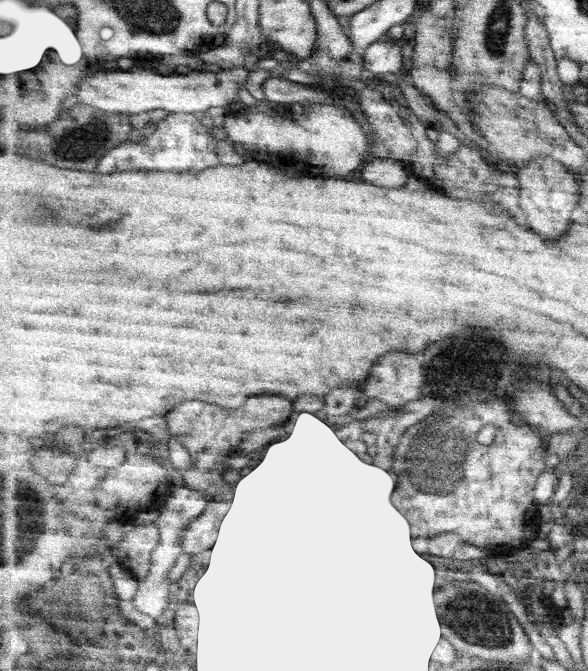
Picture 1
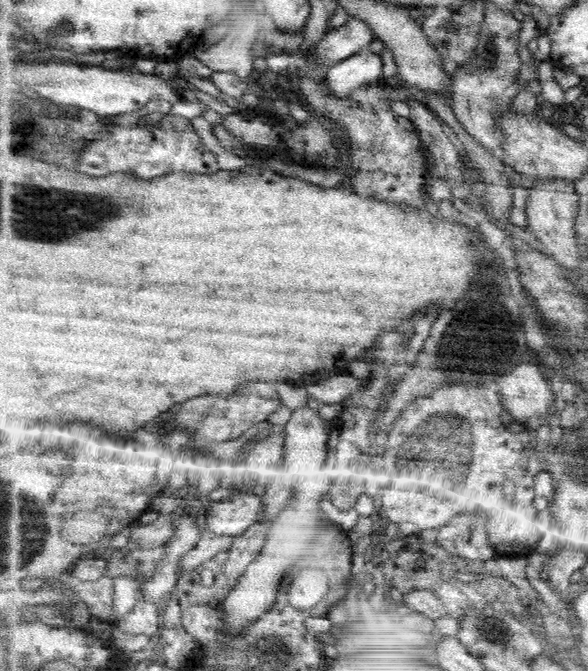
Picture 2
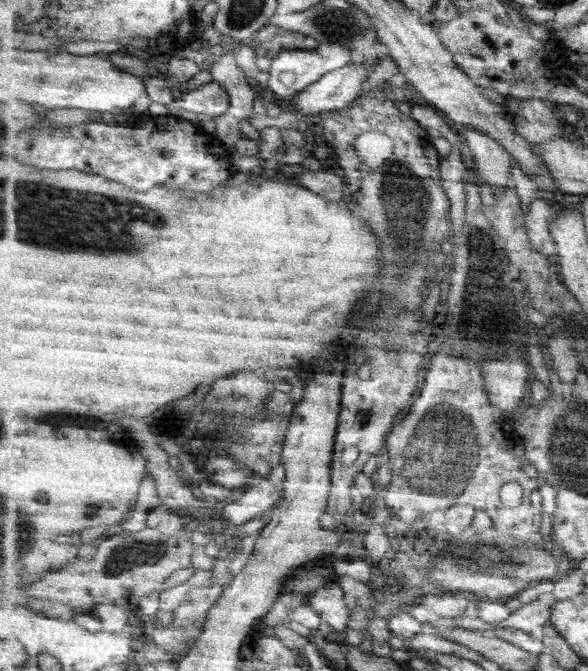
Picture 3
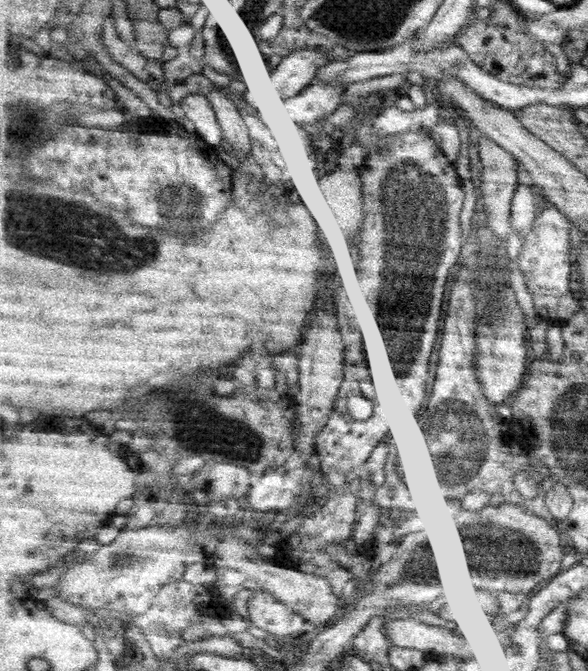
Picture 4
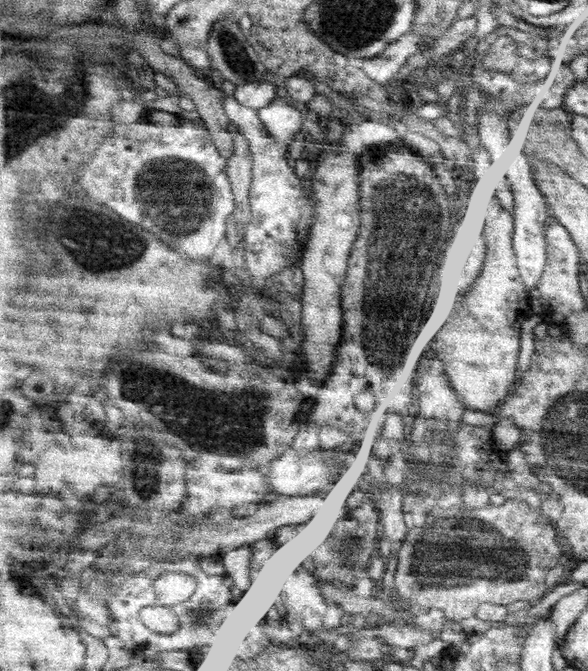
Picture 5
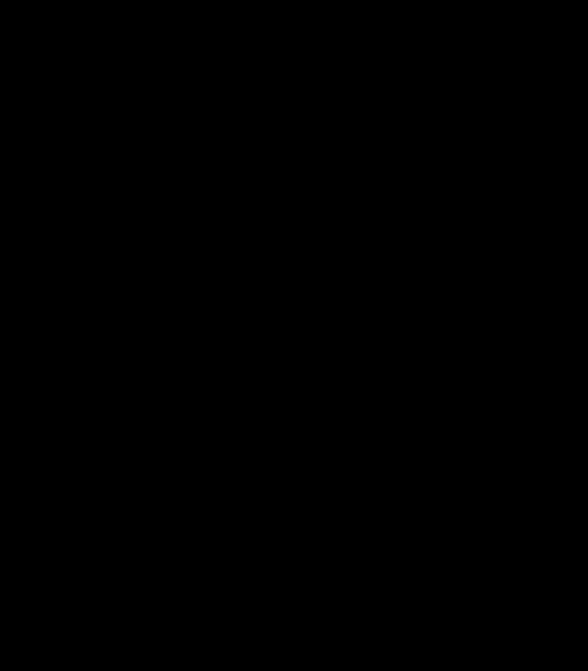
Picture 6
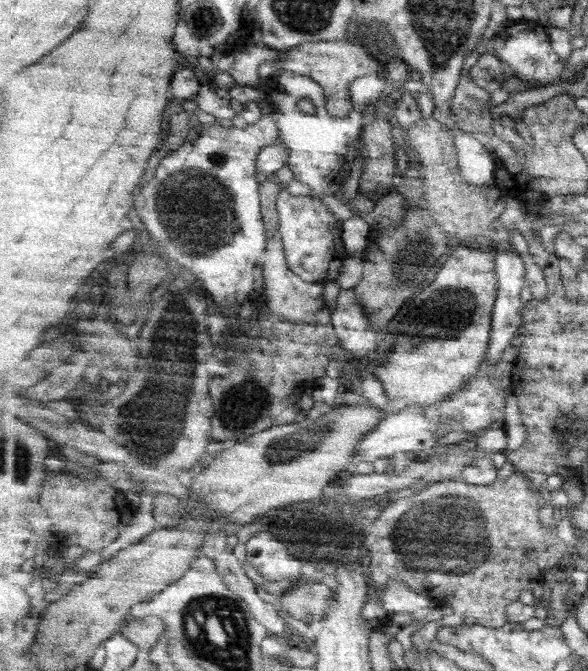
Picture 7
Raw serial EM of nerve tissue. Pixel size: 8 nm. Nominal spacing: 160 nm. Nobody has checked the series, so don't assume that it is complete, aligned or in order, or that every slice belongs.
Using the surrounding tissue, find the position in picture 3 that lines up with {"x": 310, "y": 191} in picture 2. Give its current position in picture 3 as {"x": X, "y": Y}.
{"x": 314, "y": 192}

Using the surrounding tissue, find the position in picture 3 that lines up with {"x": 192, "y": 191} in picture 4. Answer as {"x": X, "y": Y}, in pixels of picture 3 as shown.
{"x": 201, "y": 187}

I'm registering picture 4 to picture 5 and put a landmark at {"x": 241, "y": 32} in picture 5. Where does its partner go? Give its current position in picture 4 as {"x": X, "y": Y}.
{"x": 259, "y": 33}

